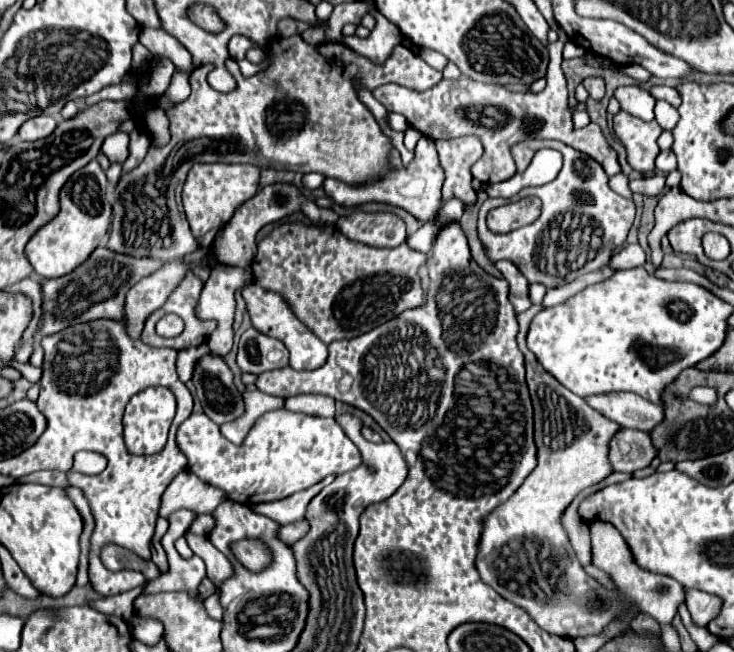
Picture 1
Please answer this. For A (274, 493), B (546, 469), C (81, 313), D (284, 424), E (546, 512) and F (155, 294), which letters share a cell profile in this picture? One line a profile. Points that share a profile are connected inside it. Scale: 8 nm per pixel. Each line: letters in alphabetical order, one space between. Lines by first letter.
A D
B E
C
F

